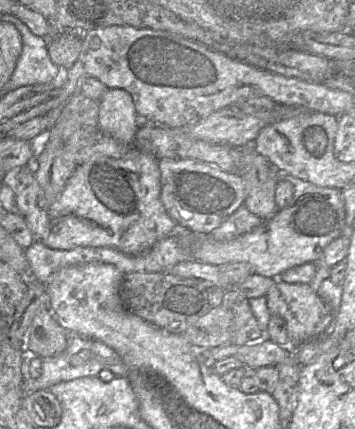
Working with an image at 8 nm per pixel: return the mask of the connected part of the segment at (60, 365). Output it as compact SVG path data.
M68 333L67 348L61 354L43 359L42 373L39 378L26 377L22 383L23 394L30 394L37 390L48 390L60 382L71 381L81 377L98 376L100 371L109 370L115 376L125 377L127 369L119 355L101 341L84 338L77 334Z

